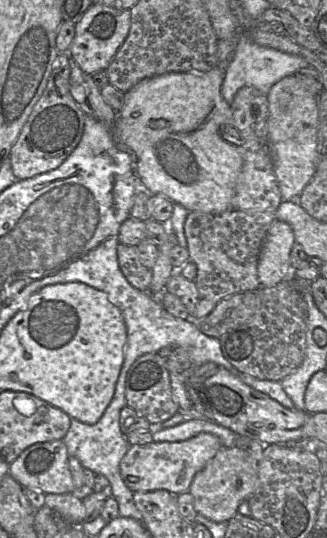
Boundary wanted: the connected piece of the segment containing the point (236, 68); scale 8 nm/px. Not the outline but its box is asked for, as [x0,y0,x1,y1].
[221,36,308,104]

